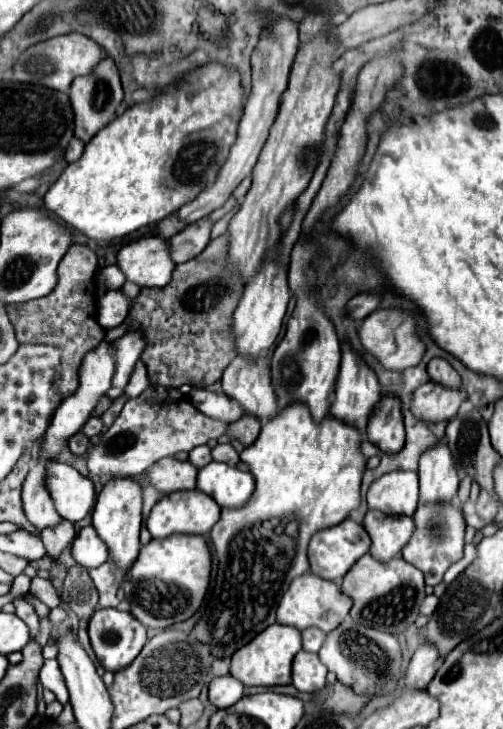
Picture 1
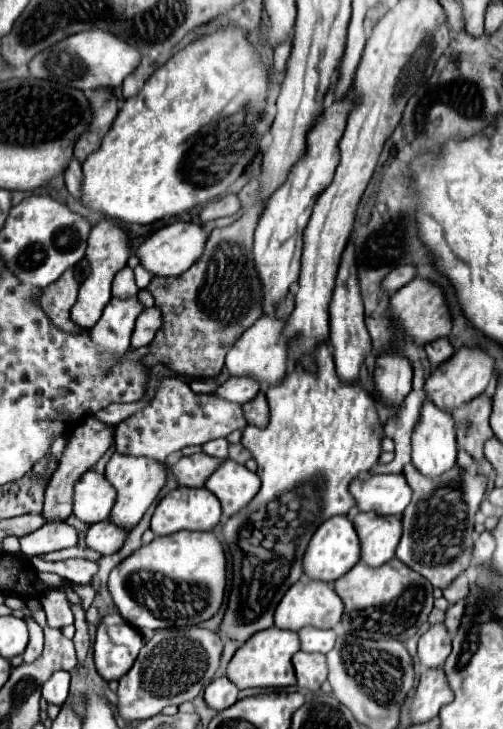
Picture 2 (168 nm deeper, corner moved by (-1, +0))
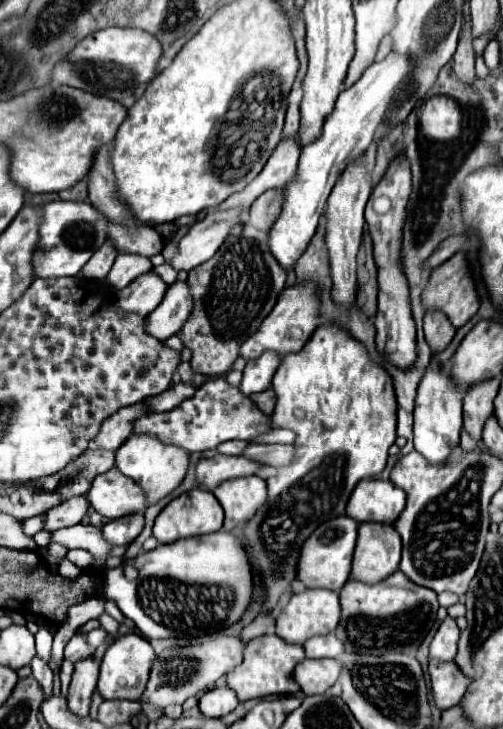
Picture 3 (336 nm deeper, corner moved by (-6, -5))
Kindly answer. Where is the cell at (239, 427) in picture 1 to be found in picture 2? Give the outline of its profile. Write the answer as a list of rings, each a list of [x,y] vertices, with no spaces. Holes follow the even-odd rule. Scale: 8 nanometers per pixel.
[[[259,392],[257,398],[253,398],[251,402],[247,402],[243,406],[243,414],[247,418],[247,422],[251,426],[257,426],[257,428],[263,428],[269,420],[269,408],[267,408],[267,400],[265,400],[265,394]]]

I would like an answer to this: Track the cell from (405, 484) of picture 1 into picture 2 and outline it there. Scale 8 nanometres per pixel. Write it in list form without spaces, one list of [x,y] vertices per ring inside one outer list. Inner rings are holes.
[[[375,474],[375,476],[369,476],[369,478],[355,478],[349,486],[355,502],[357,502],[357,508],[361,512],[377,512],[377,514],[395,514],[395,516],[401,516],[403,510],[409,506],[411,502],[411,496],[413,496],[413,490],[409,488],[407,480],[403,474]]]

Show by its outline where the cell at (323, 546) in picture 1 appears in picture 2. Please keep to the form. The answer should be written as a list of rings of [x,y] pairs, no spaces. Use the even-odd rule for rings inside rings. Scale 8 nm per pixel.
[[[333,516],[317,528],[317,532],[313,534],[307,546],[307,552],[303,558],[305,574],[309,578],[317,578],[323,582],[335,582],[359,562],[359,556],[361,556],[361,546],[359,546],[359,538],[353,528],[353,522],[347,516]]]

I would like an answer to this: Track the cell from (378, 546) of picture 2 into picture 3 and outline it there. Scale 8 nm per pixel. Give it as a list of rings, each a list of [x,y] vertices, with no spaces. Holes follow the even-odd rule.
[[[360,523],[350,579],[378,583],[392,575],[400,563],[402,541],[394,525]]]

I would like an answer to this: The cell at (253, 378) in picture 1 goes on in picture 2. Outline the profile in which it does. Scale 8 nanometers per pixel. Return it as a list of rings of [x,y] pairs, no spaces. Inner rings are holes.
[[[259,318],[229,350],[225,358],[225,368],[229,370],[231,376],[249,376],[259,380],[261,392],[267,392],[269,386],[275,386],[283,380],[285,376],[285,338],[281,338],[283,322],[275,318]]]

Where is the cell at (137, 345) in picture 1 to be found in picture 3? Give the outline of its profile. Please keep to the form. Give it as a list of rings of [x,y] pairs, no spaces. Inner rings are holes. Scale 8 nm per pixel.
[[[176,281],[168,287],[162,303],[148,315],[148,333],[160,341],[176,335],[192,311],[192,295],[186,281]]]

